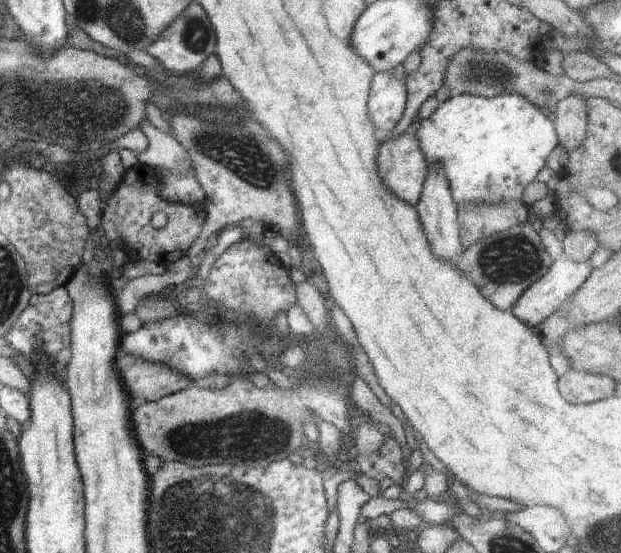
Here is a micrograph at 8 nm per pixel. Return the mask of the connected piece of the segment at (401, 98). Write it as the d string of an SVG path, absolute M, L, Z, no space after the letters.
M379 71L373 75L368 92L367 114L371 119L376 137L388 136L402 117L407 102L406 78L394 76L388 71Z

